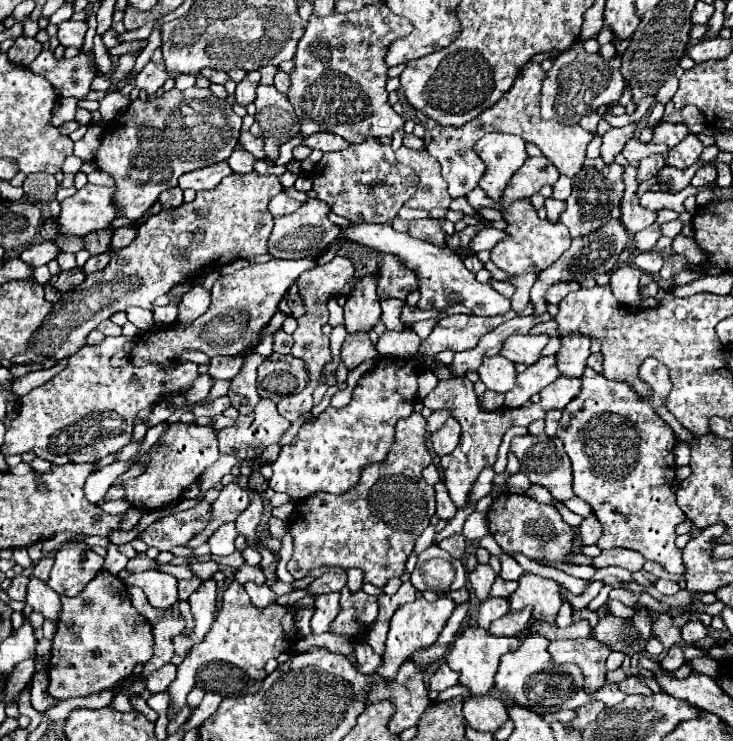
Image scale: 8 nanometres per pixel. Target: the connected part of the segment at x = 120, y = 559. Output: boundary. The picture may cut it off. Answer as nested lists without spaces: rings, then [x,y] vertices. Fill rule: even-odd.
[[[110,543],[110,545],[108,545],[108,555],[106,555],[106,559],[104,559],[104,567],[102,567],[102,569],[108,569],[108,571],[112,571],[114,575],[118,575],[118,571],[124,569],[126,563],[128,563],[128,557],[124,557],[124,555],[118,551],[118,547],[116,547],[114,543]]]

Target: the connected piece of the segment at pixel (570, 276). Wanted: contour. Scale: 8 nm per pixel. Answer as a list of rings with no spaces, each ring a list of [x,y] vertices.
[[[610,221],[600,231],[590,233],[588,237],[576,237],[576,239],[572,239],[570,249],[556,263],[552,263],[548,269],[540,271],[536,283],[534,283],[532,291],[530,291],[530,301],[532,301],[532,309],[534,309],[532,315],[540,317],[540,315],[544,315],[548,311],[546,291],[554,283],[560,283],[560,281],[578,281],[578,283],[582,283],[584,279],[594,279],[596,275],[612,271],[616,267],[618,255],[624,251],[624,247],[628,245],[628,241],[630,239],[628,239],[628,233],[626,233],[622,221]]]

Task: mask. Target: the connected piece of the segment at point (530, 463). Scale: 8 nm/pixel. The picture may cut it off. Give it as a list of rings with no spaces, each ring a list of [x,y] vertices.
[[[546,433],[540,435],[524,435],[514,437],[512,447],[514,455],[520,461],[520,471],[536,485],[544,485],[548,491],[552,491],[552,497],[558,501],[566,501],[574,497],[572,491],[572,463],[570,457],[564,451],[564,443],[558,437],[548,437]]]

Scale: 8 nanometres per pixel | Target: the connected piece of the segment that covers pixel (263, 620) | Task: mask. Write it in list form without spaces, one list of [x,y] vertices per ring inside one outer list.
[[[236,581],[230,583],[230,587],[222,595],[222,605],[220,605],[214,625],[206,633],[204,641],[200,645],[196,645],[196,649],[190,649],[186,659],[178,665],[178,675],[168,687],[168,693],[170,693],[168,721],[174,721],[178,711],[186,705],[186,695],[194,687],[194,675],[200,665],[226,661],[226,663],[240,667],[252,679],[264,679],[266,677],[266,671],[264,671],[266,661],[278,657],[284,651],[290,651],[292,645],[296,643],[296,639],[300,637],[298,629],[296,629],[296,613],[298,613],[298,609],[308,609],[308,607],[314,607],[312,595],[300,599],[292,607],[282,607],[282,605],[272,603],[264,609],[258,609],[250,603],[250,597],[240,583],[236,583]]]

